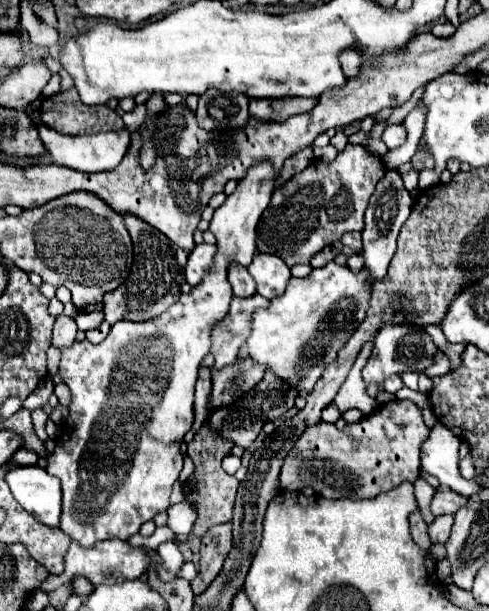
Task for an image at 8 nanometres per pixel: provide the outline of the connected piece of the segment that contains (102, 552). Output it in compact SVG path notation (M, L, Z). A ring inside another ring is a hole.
M105 540L105 542L99 542L97 546L93 546L91 550L83 550L77 542L71 542L71 548L69 548L69 552L67 552L67 556L65 556L65 574L50 574L49 578L47 578L37 590L41 590L41 592L51 592L51 590L59 588L61 584L69 584L75 574L87 576L93 586L99 586L99 584L115 584L115 582L119 582L119 580L121 580L121 582L125 582L125 580L135 580L135 578L139 578L143 572L147 572L149 564L151 564L151 556L147 554L145 548L131 546L129 542L123 542L123 540Z

